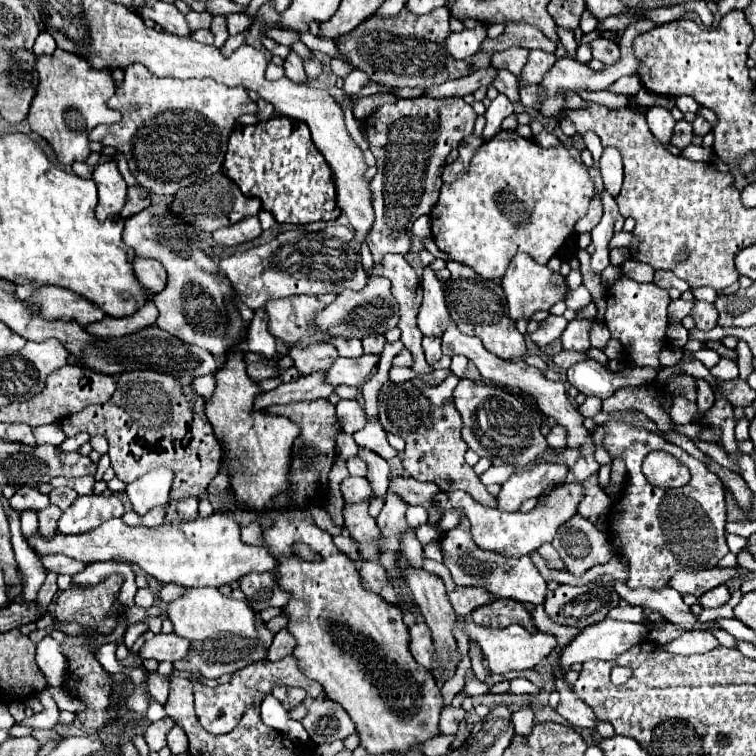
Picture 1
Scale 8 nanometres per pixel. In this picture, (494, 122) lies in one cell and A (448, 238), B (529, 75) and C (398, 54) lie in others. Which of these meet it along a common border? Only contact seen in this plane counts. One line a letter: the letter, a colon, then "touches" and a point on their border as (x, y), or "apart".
A: touches (492, 136)
B: apart
C: apart

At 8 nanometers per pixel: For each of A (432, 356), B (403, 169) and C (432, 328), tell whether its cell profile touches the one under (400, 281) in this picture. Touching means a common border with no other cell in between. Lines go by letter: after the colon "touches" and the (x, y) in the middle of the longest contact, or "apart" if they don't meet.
A: touches (424, 352)
B: touches (387, 253)
C: touches (419, 308)

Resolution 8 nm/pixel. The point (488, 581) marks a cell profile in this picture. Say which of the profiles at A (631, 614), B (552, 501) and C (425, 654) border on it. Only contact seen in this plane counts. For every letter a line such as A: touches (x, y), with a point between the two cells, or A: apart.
A: apart
B: touches (489, 549)
C: apart

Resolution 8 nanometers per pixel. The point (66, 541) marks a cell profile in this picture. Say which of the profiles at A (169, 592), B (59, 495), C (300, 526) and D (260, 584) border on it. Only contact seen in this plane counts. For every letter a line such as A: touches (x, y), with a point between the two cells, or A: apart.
A: touches (172, 583)
B: apart
C: touches (273, 556)
D: touches (256, 571)

